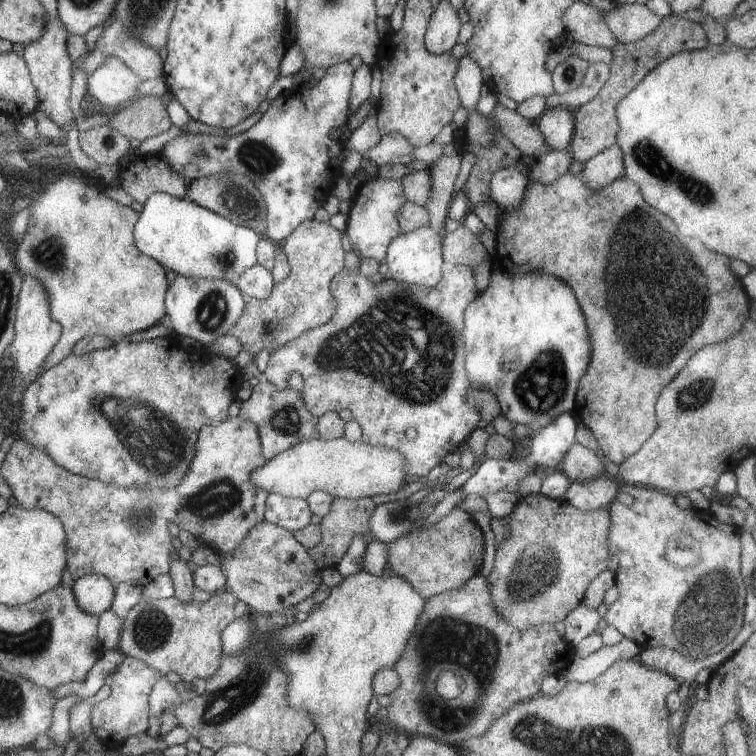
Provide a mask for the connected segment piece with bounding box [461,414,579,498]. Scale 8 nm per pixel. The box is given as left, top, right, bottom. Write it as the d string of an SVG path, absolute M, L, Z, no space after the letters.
M563 414L563 416L557 416L549 422L549 426L541 428L539 432L535 432L529 442L525 444L527 452L525 452L525 458L523 460L485 460L479 464L479 468L475 470L475 474L471 478L467 478L467 482L461 486L463 490L463 496L469 496L469 494L475 494L475 496L485 496L489 492L499 492L499 490L505 490L505 492L515 492L517 494L517 488L519 484L529 476L529 472L537 470L537 472L545 472L545 470L559 470L567 450L575 444L575 432L577 432L577 422L571 414Z

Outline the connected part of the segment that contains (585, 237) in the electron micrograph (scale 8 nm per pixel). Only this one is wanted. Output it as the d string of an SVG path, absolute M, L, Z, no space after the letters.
M569 172L549 186L529 182L521 206L515 212L499 214L493 254L495 272L499 270L507 276L545 272L573 290L591 340L591 362L579 380L573 412L593 432L605 456L603 462L617 466L653 436L657 428L655 402L663 386L675 378L695 350L721 344L735 336L747 322L751 306L739 276L729 266L731 260L707 250L697 240L687 240L687 246L679 246L675 228L671 224L667 226L663 216L647 206L637 188L621 176L595 192L579 176Z

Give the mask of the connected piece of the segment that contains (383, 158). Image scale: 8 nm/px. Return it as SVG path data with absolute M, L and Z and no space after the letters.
M387 134L387 136L381 136L381 142L367 150L363 160L369 160L373 164L383 166L383 164L405 164L409 166L415 156L413 156L415 148L407 142L407 138L403 134Z

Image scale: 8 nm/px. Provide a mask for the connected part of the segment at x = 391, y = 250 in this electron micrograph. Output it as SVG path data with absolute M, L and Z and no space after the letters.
M417 228L409 234L399 234L389 246L387 246L387 258L385 258L385 266L387 266L387 278L395 280L399 284L407 284L407 286L423 286L423 288L435 288L441 280L441 264L443 260L443 252L441 252L441 244L443 238L427 228Z

